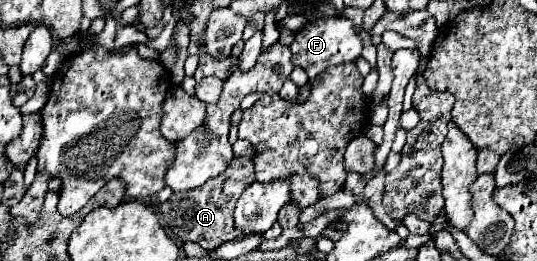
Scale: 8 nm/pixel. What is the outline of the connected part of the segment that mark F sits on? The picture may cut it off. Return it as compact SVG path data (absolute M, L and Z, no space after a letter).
M331 17L331 19L317 19L307 23L303 29L299 29L295 33L295 41L291 43L291 53L293 53L293 63L301 69L305 69L305 73L309 75L309 81L313 81L317 77L317 73L321 73L327 67L333 65L343 65L343 63L351 63L361 55L363 49L363 41L361 37L355 33L353 21L345 19L345 17Z

